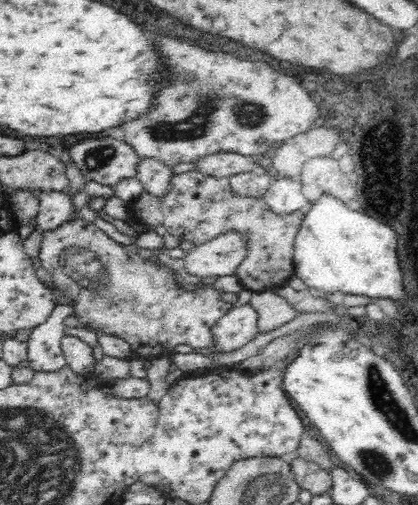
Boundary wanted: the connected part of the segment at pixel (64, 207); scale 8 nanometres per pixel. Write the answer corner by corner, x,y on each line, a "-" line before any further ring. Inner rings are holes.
42,191
40,196
40,210
35,217
34,227
39,228
42,232
56,230
64,223
80,218
76,214
73,200
64,196
62,191

